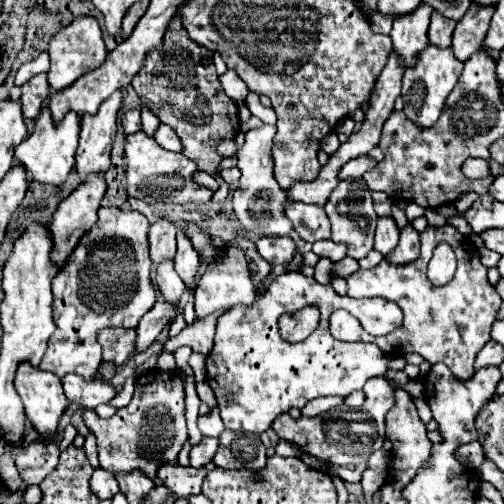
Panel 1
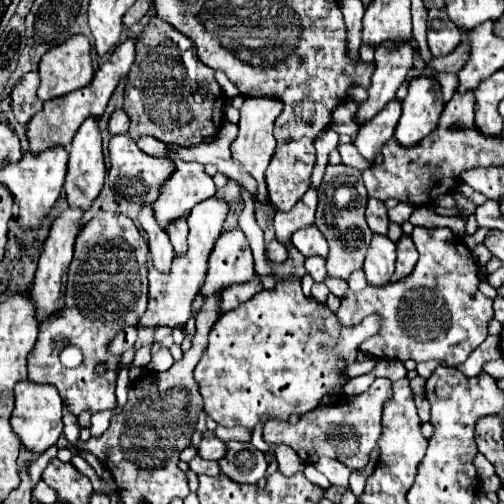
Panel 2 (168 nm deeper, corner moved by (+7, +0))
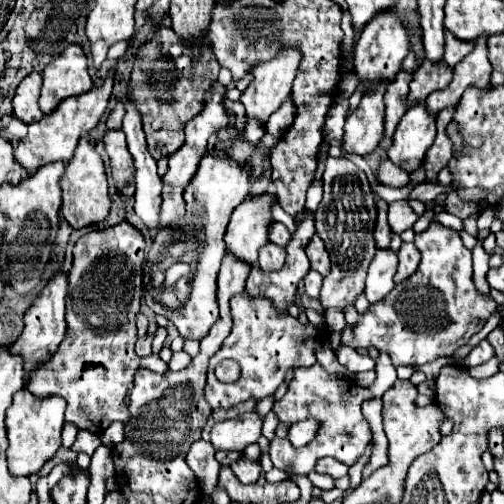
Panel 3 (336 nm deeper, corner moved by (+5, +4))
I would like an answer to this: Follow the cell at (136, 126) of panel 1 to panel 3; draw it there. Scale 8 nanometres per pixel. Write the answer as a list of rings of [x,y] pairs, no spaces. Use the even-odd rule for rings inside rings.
[[[119,101],[117,105],[115,105],[115,109],[109,113],[109,117],[107,117],[107,129],[121,129],[121,119],[123,119],[123,103]]]

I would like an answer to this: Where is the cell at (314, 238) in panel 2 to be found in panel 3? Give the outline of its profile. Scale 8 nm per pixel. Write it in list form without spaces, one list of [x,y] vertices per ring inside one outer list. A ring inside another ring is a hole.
[[[317,235],[311,239],[311,245],[307,245],[307,257],[311,261],[311,269],[313,271],[321,273],[323,277],[329,273],[329,269],[331,269],[329,253],[325,251],[325,245],[323,245],[323,241]]]

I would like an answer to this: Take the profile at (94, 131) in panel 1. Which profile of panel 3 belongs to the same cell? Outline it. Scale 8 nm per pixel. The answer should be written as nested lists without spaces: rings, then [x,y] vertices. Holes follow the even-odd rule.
[[[87,139],[79,141],[73,159],[67,163],[65,173],[61,177],[61,189],[63,189],[61,215],[73,229],[83,229],[83,227],[107,221],[109,211],[111,211],[111,199],[107,193],[105,167],[103,167],[99,153]]]

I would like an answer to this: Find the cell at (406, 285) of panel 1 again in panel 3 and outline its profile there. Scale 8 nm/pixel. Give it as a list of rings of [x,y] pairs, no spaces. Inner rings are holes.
[[[431,223],[423,233],[415,235],[415,247],[421,251],[419,269],[403,283],[395,285],[393,291],[379,303],[371,305],[369,313],[359,315],[355,327],[345,327],[341,333],[341,343],[349,347],[375,347],[389,353],[395,367],[399,365],[425,365],[437,357],[449,357],[459,347],[463,347],[475,333],[479,333],[485,321],[495,313],[495,301],[481,295],[473,285],[471,251],[463,245],[455,229]]]

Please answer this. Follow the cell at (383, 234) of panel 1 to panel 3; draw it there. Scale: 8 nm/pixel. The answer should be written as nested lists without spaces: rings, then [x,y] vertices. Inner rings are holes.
[[[379,249],[367,273],[365,297],[369,299],[369,303],[381,301],[395,287],[393,283],[395,271],[397,271],[397,255],[391,249]]]

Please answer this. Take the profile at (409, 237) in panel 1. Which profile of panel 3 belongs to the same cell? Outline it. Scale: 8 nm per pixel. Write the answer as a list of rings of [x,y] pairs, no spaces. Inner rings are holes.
[[[403,243],[397,257],[399,257],[399,267],[397,267],[397,273],[395,273],[395,283],[401,283],[401,281],[405,281],[407,277],[411,277],[415,273],[421,255],[415,249],[413,243]]]

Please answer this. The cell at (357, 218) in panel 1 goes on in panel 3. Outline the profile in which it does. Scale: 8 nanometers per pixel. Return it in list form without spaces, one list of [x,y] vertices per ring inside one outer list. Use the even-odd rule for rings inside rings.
[[[329,157],[323,171],[323,199],[315,213],[317,235],[323,239],[331,257],[331,273],[323,279],[319,295],[319,303],[323,309],[337,307],[345,311],[345,307],[353,305],[355,299],[363,293],[367,267],[377,251],[373,239],[375,219],[375,195],[369,187],[367,175],[347,157]]]

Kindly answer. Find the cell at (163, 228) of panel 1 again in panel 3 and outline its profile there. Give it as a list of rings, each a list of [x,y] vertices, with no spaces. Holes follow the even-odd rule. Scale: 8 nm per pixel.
[[[215,81],[211,85],[211,89],[207,91],[207,95],[205,95],[205,107],[203,107],[203,111],[199,115],[195,115],[191,121],[187,121],[187,125],[185,125],[185,143],[169,157],[169,171],[163,177],[163,183],[179,185],[179,187],[189,185],[191,177],[195,175],[195,169],[199,167],[199,157],[203,157],[203,153],[207,151],[209,137],[215,133],[215,129],[219,129],[223,125],[229,125],[227,113],[223,109],[223,97],[225,97],[225,87],[219,81]]]

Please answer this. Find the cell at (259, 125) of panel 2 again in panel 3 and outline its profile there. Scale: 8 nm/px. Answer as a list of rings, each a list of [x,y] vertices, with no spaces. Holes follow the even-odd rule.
[[[287,47],[271,61],[253,67],[255,81],[241,93],[241,103],[249,117],[267,121],[269,115],[279,109],[281,101],[291,95],[291,85],[301,57],[299,47]]]

